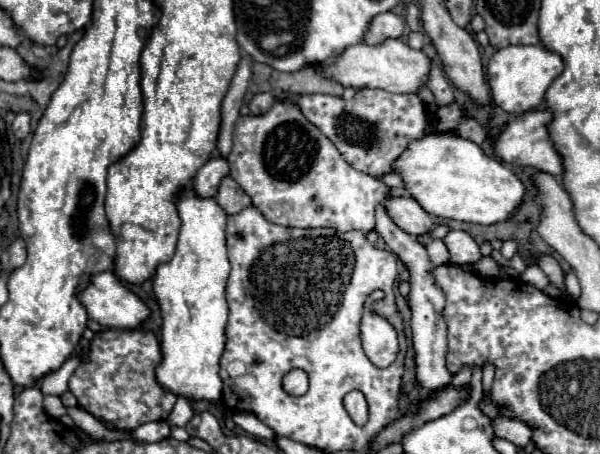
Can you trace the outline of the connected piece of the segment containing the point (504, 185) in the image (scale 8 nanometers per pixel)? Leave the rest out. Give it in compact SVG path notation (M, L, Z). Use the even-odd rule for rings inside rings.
M453 130L429 132L409 142L405 152L393 162L393 170L425 212L461 222L495 224L507 220L525 194L523 182L509 168L497 158L485 156L475 142L461 138Z

